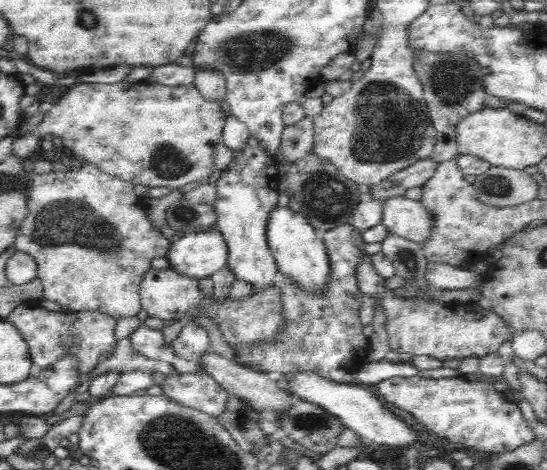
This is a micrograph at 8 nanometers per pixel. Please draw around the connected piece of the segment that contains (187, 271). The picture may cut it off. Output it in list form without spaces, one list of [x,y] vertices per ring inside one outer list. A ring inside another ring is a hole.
[[[218,229],[188,232],[171,243],[166,255],[170,269],[196,280],[226,267],[227,257],[226,240]]]

